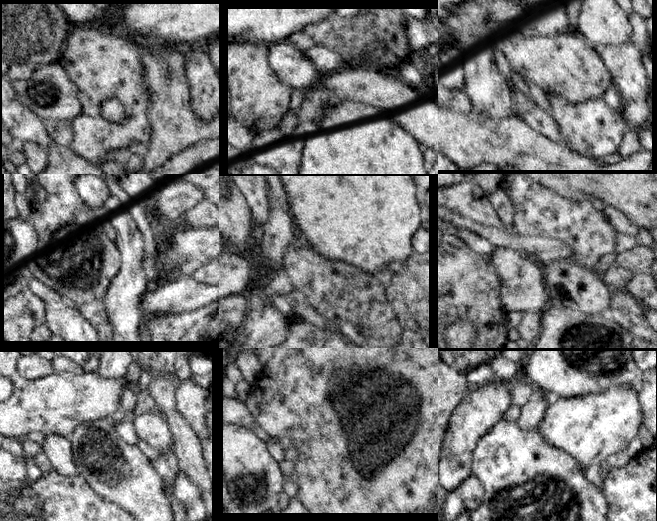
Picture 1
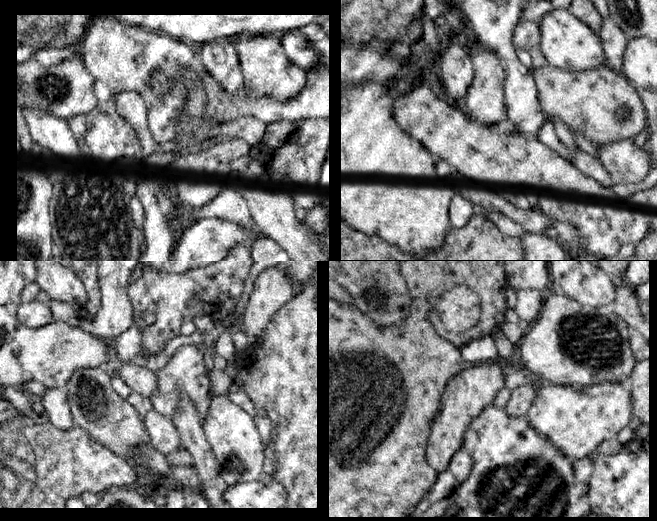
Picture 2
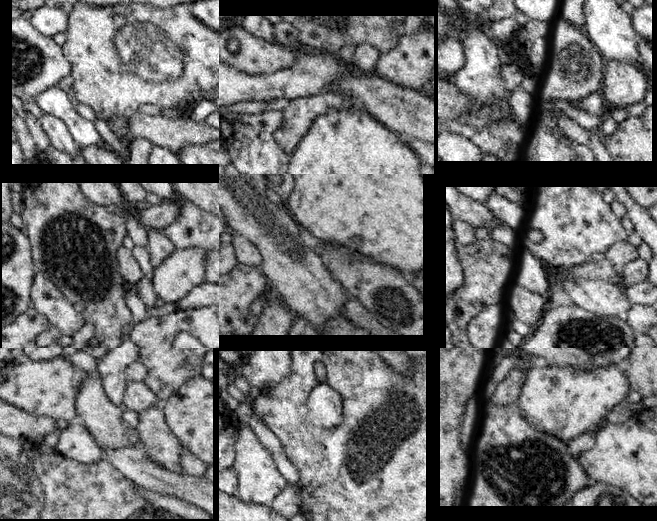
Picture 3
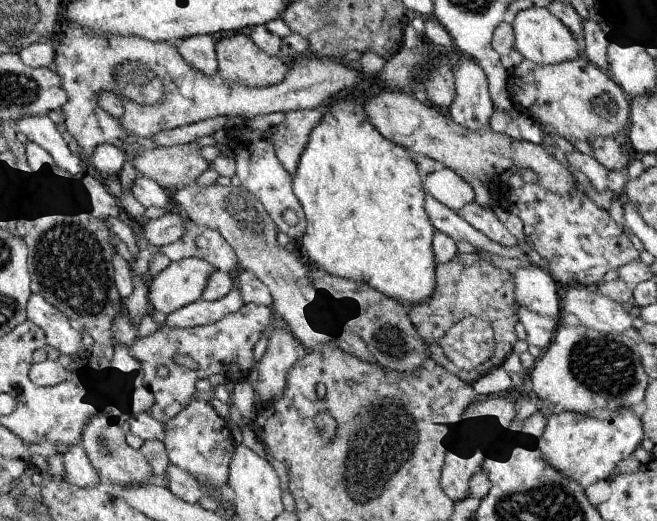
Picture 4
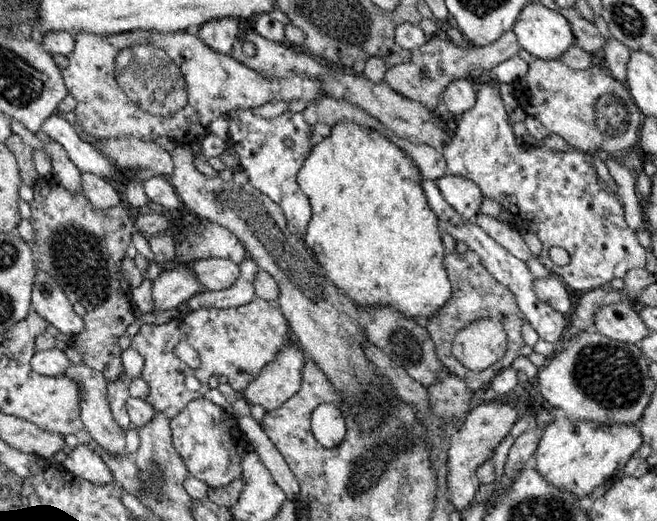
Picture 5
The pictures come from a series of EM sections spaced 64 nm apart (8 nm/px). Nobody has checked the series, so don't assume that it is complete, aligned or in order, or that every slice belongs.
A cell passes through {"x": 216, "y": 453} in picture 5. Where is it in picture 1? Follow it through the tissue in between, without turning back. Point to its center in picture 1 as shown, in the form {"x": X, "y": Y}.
{"x": 190, "y": 399}

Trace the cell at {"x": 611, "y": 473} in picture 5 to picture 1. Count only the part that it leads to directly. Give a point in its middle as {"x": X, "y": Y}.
{"x": 591, "y": 428}

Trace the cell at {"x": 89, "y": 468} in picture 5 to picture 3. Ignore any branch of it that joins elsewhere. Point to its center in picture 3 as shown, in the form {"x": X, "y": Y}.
{"x": 74, "y": 442}

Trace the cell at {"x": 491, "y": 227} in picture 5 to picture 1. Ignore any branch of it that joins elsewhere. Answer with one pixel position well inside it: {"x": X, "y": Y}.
{"x": 468, "y": 200}

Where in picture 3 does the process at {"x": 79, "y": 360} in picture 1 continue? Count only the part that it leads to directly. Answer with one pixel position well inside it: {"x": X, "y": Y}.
{"x": 48, "y": 300}

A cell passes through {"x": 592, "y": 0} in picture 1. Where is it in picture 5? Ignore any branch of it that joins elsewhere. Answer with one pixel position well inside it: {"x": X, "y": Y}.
{"x": 650, "y": 85}

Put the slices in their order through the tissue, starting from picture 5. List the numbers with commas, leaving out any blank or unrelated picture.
5, 3, 4, 2, 1

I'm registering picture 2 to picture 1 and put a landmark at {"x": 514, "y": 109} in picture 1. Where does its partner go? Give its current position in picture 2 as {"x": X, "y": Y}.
{"x": 546, "y": 136}

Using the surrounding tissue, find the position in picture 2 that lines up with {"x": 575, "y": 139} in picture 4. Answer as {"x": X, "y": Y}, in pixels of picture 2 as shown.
{"x": 592, "y": 150}

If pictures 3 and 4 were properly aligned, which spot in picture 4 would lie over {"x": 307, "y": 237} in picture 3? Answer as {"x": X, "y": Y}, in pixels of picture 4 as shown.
{"x": 318, "y": 278}

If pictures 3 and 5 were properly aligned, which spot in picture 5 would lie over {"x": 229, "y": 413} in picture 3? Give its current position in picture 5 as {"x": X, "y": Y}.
{"x": 234, "y": 426}

